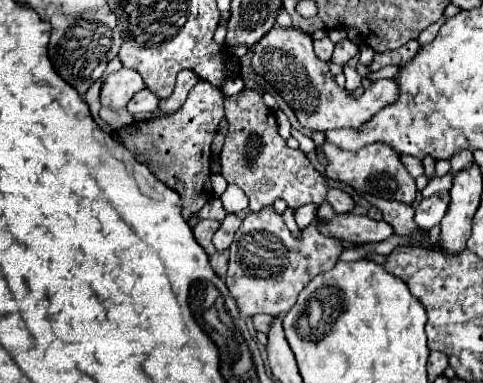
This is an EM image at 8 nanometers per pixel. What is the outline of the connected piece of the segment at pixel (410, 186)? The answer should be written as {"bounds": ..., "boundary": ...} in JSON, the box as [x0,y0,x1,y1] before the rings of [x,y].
{"bounds":[324,143,416,203],"boundary":[[[324,143],[324,153],[330,159],[330,165],[326,167],[326,175],[334,181],[342,181],[350,187],[354,187],[356,191],[364,191],[370,195],[378,195],[382,199],[394,199],[400,203],[412,203],[416,199],[416,181],[414,177],[410,177],[410,173],[406,171],[406,167],[400,161],[400,155],[392,149],[386,147],[386,143],[372,143],[362,147],[360,151],[346,151],[338,149],[330,143]]]}

